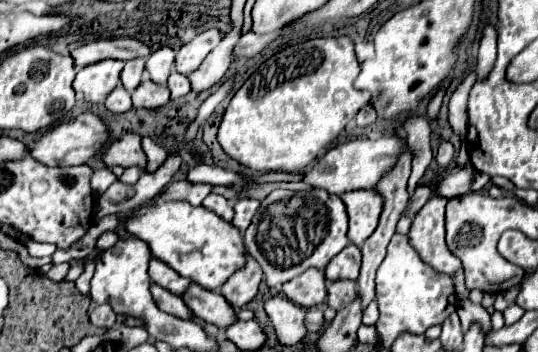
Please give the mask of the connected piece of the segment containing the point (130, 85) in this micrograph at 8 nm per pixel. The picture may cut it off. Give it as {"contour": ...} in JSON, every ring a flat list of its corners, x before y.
{"contour":[[132,59,132,61,128,61,124,65,124,69,122,69,122,85,124,85,124,89,128,93,132,93,140,85,142,75,144,75,144,63,146,63,144,59]]}

